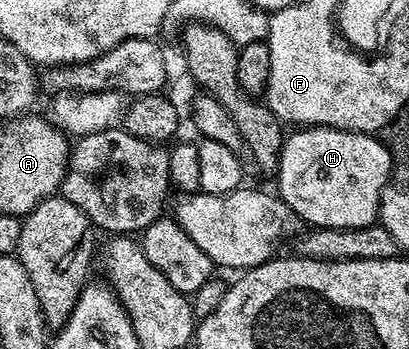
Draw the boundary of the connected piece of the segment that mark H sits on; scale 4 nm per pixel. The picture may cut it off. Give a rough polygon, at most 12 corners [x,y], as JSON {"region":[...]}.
{"region":[[303,126],[277,195],[304,225],[368,228],[392,179],[378,135]]}

